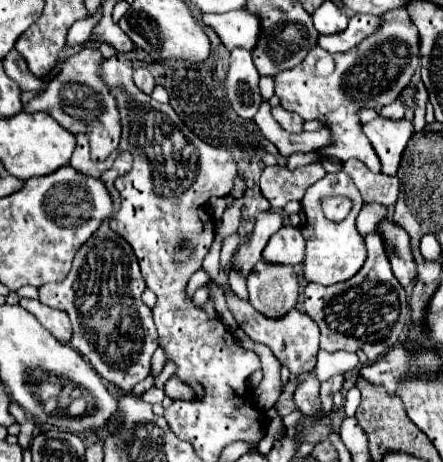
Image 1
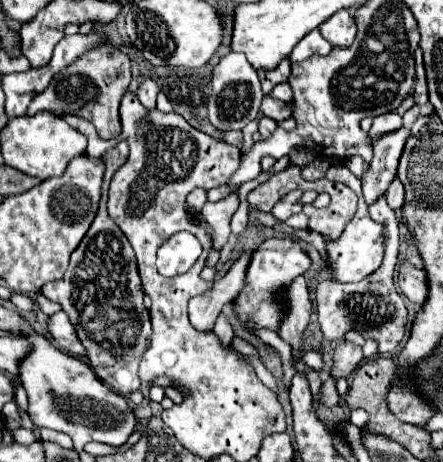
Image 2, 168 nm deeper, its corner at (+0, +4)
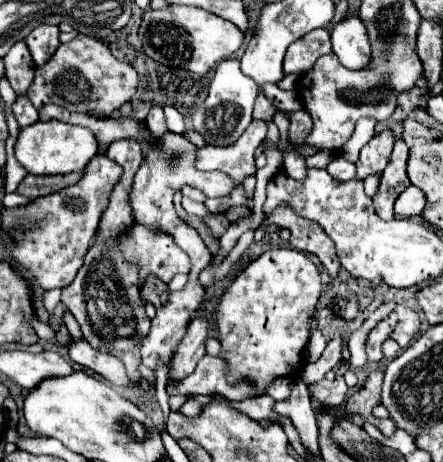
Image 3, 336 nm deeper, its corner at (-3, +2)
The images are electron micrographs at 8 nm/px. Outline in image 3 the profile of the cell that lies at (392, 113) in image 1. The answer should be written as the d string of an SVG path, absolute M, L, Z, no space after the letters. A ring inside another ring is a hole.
M384 129L380 135L372 137L360 151L360 159L356 163L358 167L358 179L364 181L370 175L378 175L384 171L390 153L394 147L394 135L390 129Z

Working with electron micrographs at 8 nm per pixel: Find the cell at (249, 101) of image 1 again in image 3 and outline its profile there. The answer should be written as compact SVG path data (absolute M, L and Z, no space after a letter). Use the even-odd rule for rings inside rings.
M224 59L216 67L206 101L192 113L194 131L198 131L204 137L204 141L214 147L228 147L230 143L236 143L236 139L246 131L246 127L252 121L252 107L256 101L256 93L258 85L240 71L240 61Z

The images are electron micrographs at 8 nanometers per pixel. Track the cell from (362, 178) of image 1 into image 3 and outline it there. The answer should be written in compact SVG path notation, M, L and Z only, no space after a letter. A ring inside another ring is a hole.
M410 185L398 197L394 209L396 209L396 215L400 215L400 217L416 217L416 215L422 215L424 205L426 205L426 195L418 187Z

